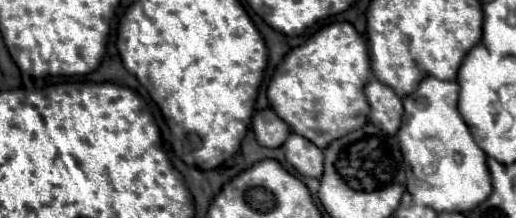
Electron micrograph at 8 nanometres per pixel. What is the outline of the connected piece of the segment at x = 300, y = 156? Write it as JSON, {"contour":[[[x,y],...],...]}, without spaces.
{"contour":[[[290,132],[288,140],[284,142],[282,148],[284,148],[288,164],[294,170],[298,170],[302,176],[310,176],[310,178],[320,178],[322,176],[324,154],[310,140],[306,140],[306,138]]]}

